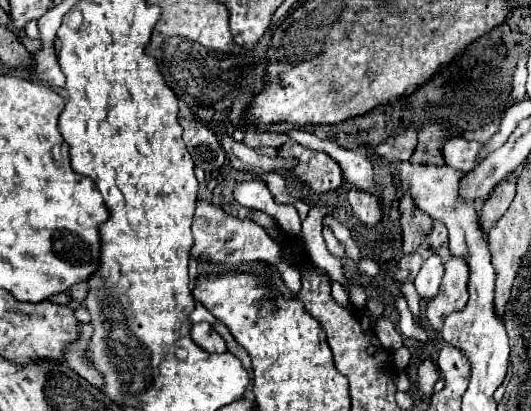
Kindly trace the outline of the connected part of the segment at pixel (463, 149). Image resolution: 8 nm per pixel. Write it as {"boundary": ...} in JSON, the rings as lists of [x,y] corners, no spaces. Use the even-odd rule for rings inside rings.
{"boundary":[[[461,136],[449,138],[445,142],[445,146],[441,148],[445,164],[451,168],[457,168],[457,170],[463,170],[463,172],[469,172],[475,168],[475,158],[477,158],[479,150],[481,150],[479,142],[467,142]]]}

